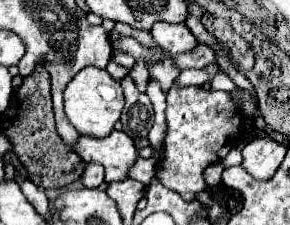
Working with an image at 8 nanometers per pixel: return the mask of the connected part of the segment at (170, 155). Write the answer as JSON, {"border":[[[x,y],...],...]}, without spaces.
{"border":[[[172,86],[166,96],[166,138],[164,138],[164,158],[158,166],[156,178],[170,190],[178,192],[186,202],[194,202],[196,194],[204,192],[208,186],[202,172],[218,162],[232,150],[232,132],[242,128],[242,112],[236,106],[230,92],[206,90],[202,86],[178,88]]]}

